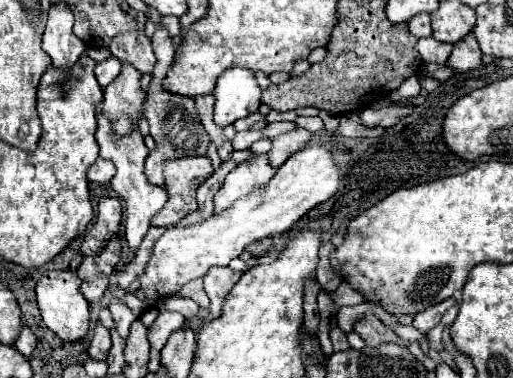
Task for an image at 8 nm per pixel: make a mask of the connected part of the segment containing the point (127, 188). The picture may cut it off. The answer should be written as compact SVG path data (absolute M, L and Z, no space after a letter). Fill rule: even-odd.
M100 113L98 115L98 131L96 131L96 141L100 145L100 157L102 159L110 159L116 167L116 175L112 177L112 189L114 193L122 199L122 203L126 205L126 241L132 249L136 249L146 231L150 229L150 219L164 207L168 195L162 187L156 187L156 185L150 185L144 177L144 159L148 155L148 149L144 145L144 139L140 135L140 129L134 125L132 131L128 135L114 135L114 129L110 125L110 121Z

